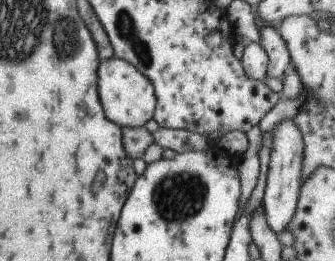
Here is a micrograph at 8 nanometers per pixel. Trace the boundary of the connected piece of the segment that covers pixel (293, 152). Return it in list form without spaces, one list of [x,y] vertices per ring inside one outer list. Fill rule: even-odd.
[[[278,120],[272,128],[272,148],[270,148],[265,187],[262,192],[261,206],[265,208],[263,215],[268,228],[275,234],[286,230],[290,218],[296,208],[298,188],[300,186],[301,156],[303,151],[302,134],[292,120]]]

